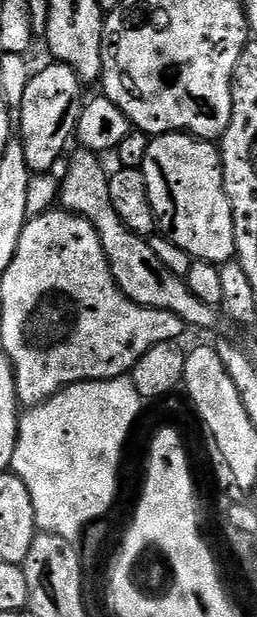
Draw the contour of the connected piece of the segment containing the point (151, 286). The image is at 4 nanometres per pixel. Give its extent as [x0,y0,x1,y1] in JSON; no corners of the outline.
[56,147,220,329]

